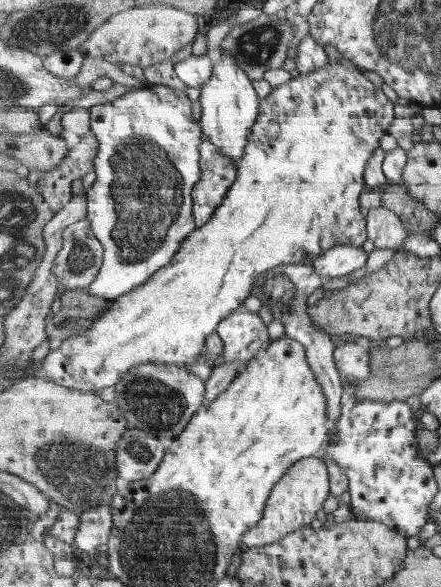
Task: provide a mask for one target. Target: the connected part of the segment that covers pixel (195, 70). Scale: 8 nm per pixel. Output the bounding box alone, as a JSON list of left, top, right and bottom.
[173,54,214,89]

